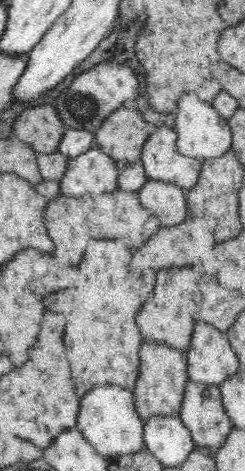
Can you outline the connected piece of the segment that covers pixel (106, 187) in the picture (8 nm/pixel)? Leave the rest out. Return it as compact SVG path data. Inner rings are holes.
M93 147L80 156L68 157L68 166L59 180L60 192L67 196L106 194L118 189L120 168L114 158Z

